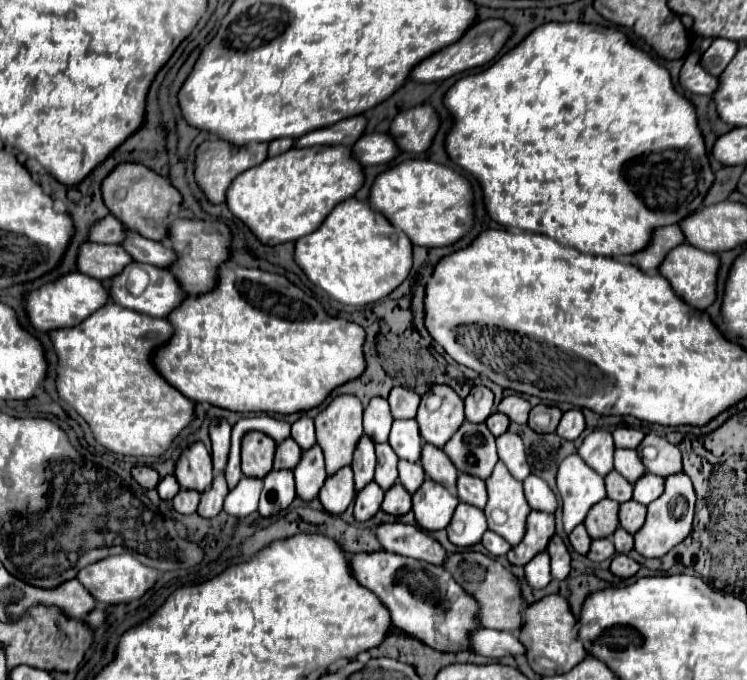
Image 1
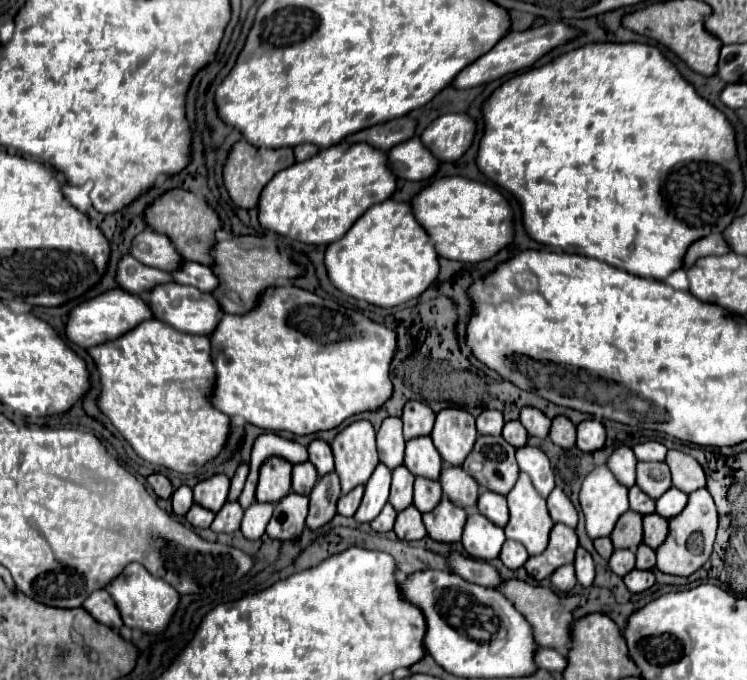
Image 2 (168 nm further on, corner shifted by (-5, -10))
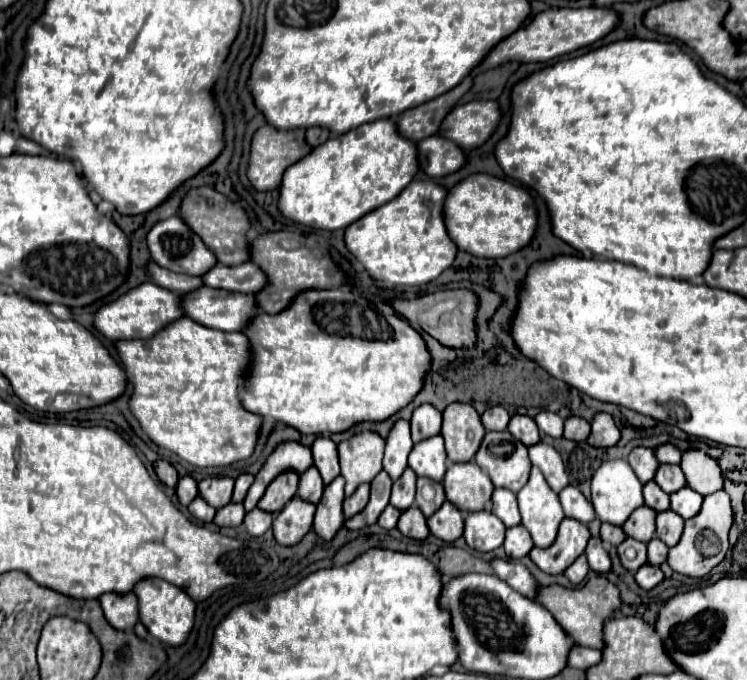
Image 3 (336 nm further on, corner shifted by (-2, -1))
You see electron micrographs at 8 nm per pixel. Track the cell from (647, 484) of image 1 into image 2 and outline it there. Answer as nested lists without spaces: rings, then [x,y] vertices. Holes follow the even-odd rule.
[[[670,488],[666,496],[658,498],[658,514],[666,518],[674,518],[686,508],[686,504],[688,504],[688,494],[680,492],[678,488]]]

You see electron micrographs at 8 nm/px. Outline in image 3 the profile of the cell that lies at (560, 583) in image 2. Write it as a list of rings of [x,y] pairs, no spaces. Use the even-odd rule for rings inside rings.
[[[581,555],[579,559],[575,559],[575,563],[573,565],[569,565],[567,567],[567,571],[563,573],[573,585],[579,585],[583,579],[585,579],[585,575],[589,573],[589,565],[587,565],[587,559],[585,559],[585,555]]]

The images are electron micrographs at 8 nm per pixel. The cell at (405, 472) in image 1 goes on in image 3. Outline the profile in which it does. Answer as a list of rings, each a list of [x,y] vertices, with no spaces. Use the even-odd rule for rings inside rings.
[[[417,479],[417,497],[415,497],[415,505],[423,511],[425,517],[433,515],[445,501],[445,491],[441,483],[435,483],[431,479]]]

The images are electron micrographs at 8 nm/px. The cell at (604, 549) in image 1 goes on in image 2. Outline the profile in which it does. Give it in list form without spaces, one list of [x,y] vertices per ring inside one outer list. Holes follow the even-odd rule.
[[[616,550],[614,556],[608,560],[608,564],[618,576],[626,576],[628,572],[632,572],[636,568],[636,552],[634,550]]]

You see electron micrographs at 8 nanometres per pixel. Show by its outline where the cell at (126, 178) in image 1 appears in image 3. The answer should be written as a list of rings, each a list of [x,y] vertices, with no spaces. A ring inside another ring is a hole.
[[[199,187],[199,189],[189,189],[185,197],[181,199],[179,207],[179,217],[191,225],[191,231],[195,231],[199,237],[203,237],[203,243],[215,251],[217,263],[223,265],[241,265],[249,259],[249,245],[245,233],[249,231],[249,219],[241,207],[231,203],[225,195],[217,193],[211,187]]]

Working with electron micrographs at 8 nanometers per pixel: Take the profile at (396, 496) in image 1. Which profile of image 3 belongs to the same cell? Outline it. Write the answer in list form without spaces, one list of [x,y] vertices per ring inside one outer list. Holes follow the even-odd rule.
[[[409,507],[407,511],[403,511],[401,517],[399,517],[397,527],[405,537],[425,539],[429,535],[429,527],[425,523],[425,515],[419,511],[419,507]]]

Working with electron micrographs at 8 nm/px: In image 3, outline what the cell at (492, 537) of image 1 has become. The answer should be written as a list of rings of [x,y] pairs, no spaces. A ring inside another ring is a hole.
[[[515,525],[515,527],[507,529],[507,535],[505,535],[505,543],[503,543],[503,547],[505,547],[507,557],[517,561],[517,559],[525,557],[525,555],[531,551],[533,541],[531,541],[529,531],[527,531],[523,525]]]

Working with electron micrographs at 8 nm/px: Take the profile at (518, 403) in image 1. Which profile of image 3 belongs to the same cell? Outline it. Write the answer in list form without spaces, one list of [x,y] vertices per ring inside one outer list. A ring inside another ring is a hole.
[[[541,411],[539,415],[535,415],[535,423],[537,423],[539,431],[549,435],[549,437],[561,437],[563,435],[563,419],[551,411]]]

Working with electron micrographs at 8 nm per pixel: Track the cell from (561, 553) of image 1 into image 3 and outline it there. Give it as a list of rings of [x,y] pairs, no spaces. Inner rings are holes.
[[[595,537],[589,539],[587,549],[585,549],[585,555],[587,555],[587,561],[589,561],[591,571],[595,571],[595,573],[607,573],[611,569],[609,553],[601,547],[601,541],[599,539],[595,539]]]

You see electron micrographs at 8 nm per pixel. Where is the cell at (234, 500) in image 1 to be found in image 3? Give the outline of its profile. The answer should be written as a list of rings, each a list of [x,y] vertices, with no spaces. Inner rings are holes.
[[[253,509],[245,515],[245,521],[243,525],[247,527],[247,533],[251,537],[261,537],[269,527],[271,527],[271,521],[273,521],[273,515],[269,511],[261,511],[261,509]]]

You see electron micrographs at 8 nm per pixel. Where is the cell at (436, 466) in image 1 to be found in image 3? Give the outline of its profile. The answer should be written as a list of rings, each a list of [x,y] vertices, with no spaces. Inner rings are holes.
[[[473,461],[451,463],[447,467],[445,495],[459,511],[481,511],[489,505],[493,483],[485,471],[481,471]]]

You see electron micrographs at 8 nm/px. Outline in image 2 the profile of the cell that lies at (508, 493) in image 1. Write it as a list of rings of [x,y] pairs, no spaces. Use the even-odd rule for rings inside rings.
[[[520,474],[518,484],[506,496],[510,508],[510,524],[504,528],[506,538],[518,540],[526,546],[530,556],[542,554],[548,546],[548,536],[554,526],[546,498],[542,498],[528,474]]]

